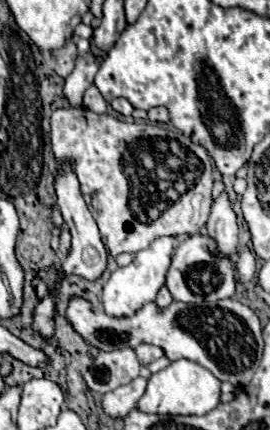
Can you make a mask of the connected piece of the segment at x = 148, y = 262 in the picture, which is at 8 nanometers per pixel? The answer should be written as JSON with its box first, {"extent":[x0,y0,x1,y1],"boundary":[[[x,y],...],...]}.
{"extent":[101,236,177,318],"boundary":[[[161,236],[161,238],[153,240],[151,246],[147,246],[145,250],[139,250],[135,254],[135,260],[129,266],[117,268],[111,274],[111,278],[105,282],[103,294],[101,294],[101,304],[103,304],[103,310],[107,316],[113,316],[113,318],[133,316],[143,304],[153,302],[159,288],[165,284],[165,270],[169,268],[169,258],[175,250],[175,242],[177,242],[177,238],[173,238],[173,236]]]}

